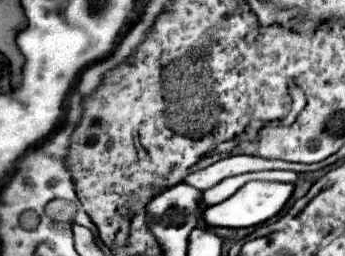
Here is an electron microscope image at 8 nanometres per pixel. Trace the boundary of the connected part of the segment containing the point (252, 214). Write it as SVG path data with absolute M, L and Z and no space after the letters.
M251 181L245 187L241 187L235 195L231 195L227 201L207 207L205 211L205 221L211 227L253 227L259 223L265 223L267 219L275 217L289 197L293 195L295 185L293 183L279 183L279 181Z

